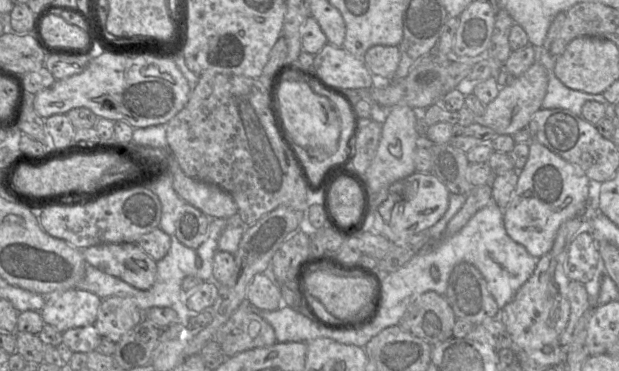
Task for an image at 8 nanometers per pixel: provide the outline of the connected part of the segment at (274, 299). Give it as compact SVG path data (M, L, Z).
M259 273L253 277L248 286L246 301L266 311L276 310L283 305L279 285L269 273Z

